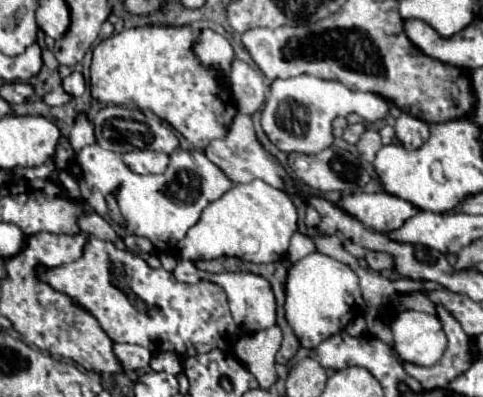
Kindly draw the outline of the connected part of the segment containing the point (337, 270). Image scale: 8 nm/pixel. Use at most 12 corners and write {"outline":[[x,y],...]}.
{"outline":[[311,252],[289,268],[287,324],[303,348],[345,328],[347,264]]}

